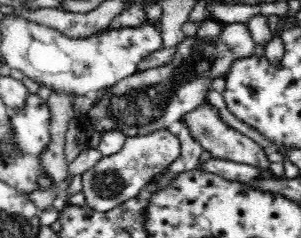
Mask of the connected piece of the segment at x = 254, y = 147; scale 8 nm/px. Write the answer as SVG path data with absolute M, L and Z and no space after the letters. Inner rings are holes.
M205 102L205 104L201 104L197 110L185 114L183 116L183 121L187 123L191 135L199 140L201 148L203 148L203 150L208 150L211 156L219 159L233 160L233 162L241 164L249 164L261 170L270 170L270 162L267 159L267 154L263 151L263 147L255 143L251 138L243 135L240 131L223 123L221 117L219 117L219 113L211 103Z

